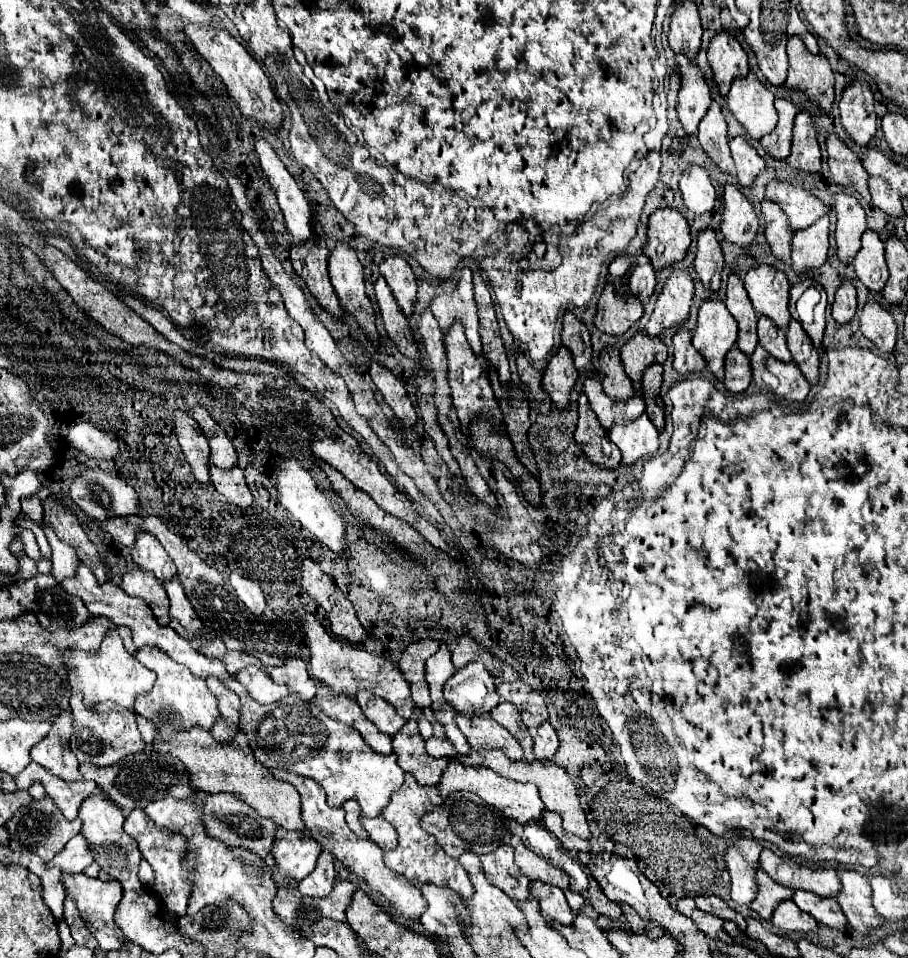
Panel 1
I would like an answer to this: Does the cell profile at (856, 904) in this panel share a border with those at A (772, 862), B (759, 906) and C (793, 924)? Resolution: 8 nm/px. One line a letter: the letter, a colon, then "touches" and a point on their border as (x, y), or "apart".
A: touches (839, 883)
B: apart
C: apart

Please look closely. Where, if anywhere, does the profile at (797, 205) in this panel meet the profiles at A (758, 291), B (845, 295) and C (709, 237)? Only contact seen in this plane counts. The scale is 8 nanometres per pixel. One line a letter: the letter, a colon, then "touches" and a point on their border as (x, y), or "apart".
A: apart
B: apart
C: apart

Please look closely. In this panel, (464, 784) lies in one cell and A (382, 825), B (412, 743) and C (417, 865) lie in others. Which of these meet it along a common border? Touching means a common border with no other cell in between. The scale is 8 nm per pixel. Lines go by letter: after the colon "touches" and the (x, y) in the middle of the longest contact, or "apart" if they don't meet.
A: apart
B: touches (444, 770)
C: touches (439, 792)

